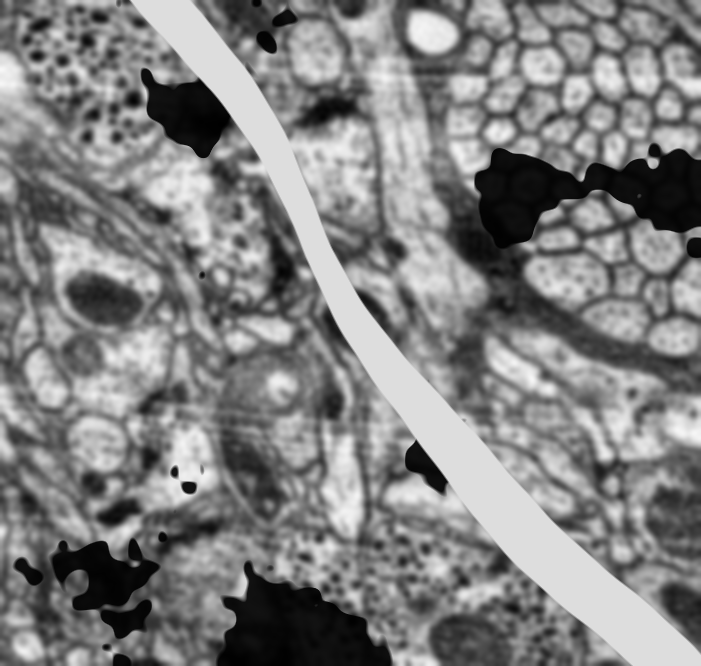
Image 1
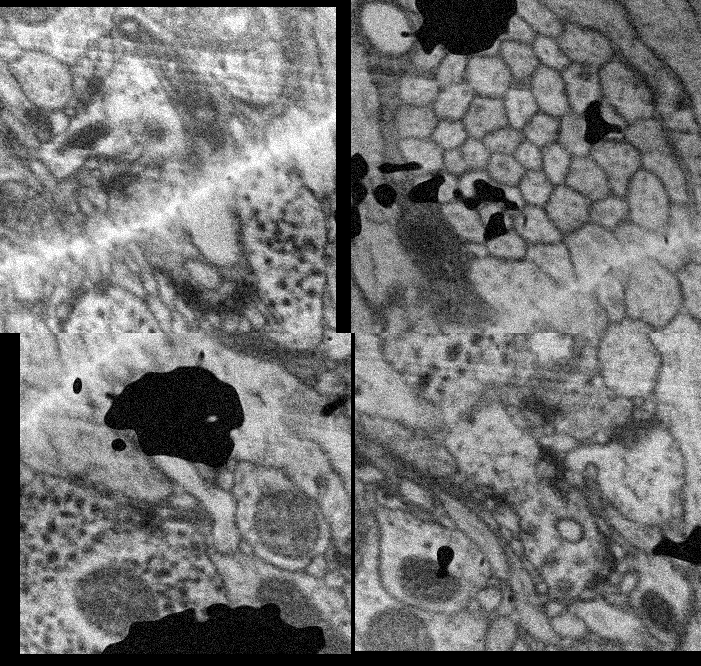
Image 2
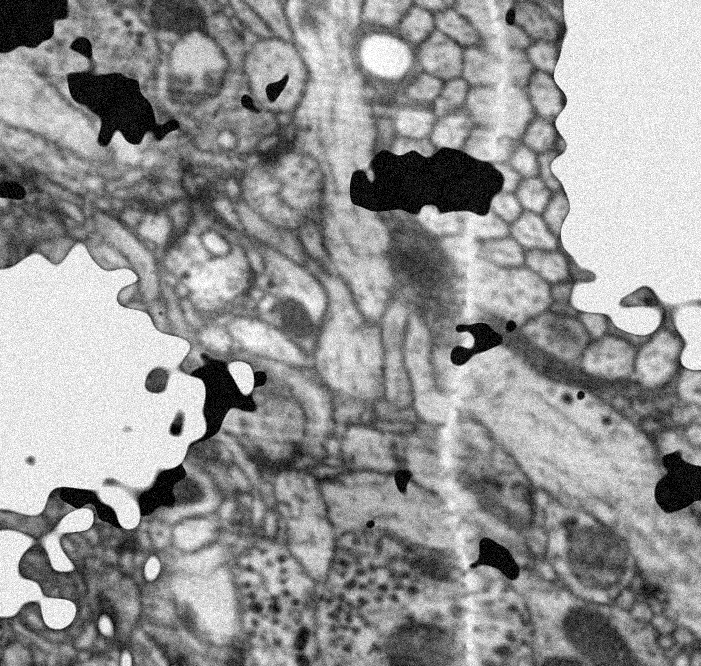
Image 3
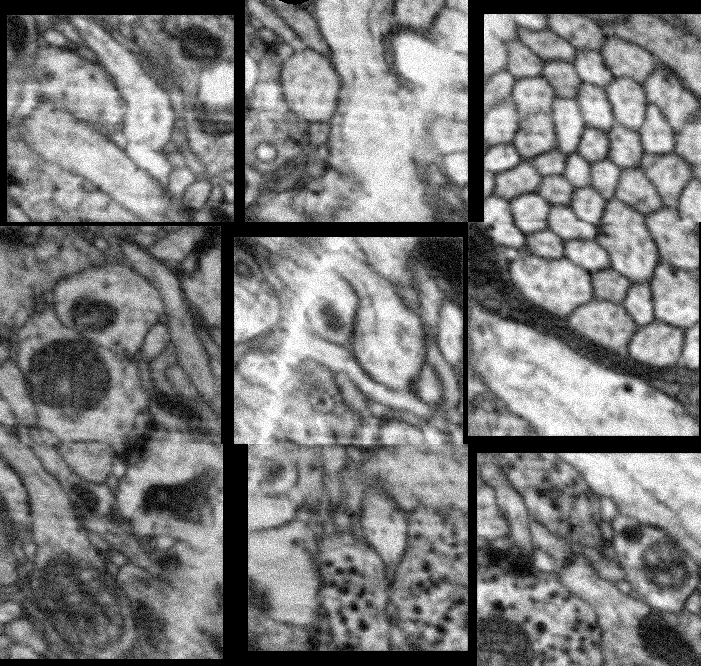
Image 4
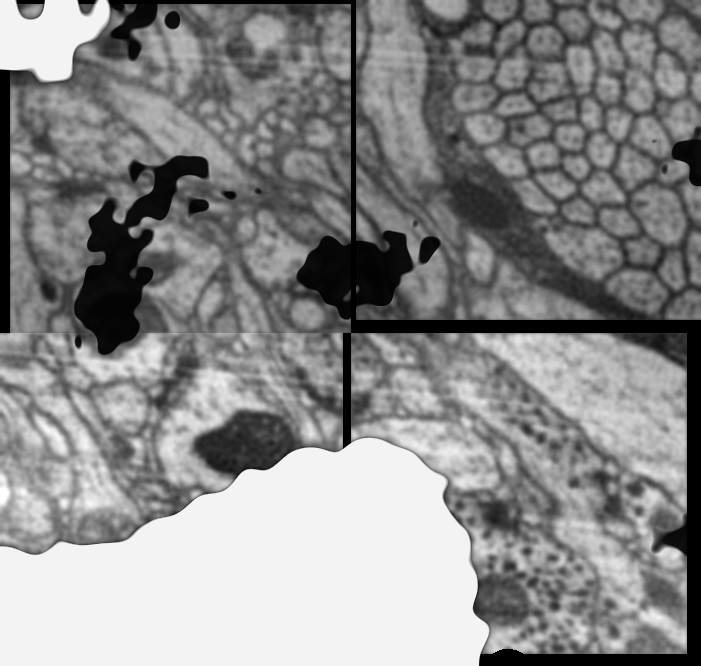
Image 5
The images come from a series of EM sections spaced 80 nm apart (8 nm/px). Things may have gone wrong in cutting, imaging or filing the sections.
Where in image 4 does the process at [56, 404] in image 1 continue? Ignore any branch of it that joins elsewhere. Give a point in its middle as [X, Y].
[10, 382]

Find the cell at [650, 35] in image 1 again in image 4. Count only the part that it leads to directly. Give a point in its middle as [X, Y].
[625, 59]

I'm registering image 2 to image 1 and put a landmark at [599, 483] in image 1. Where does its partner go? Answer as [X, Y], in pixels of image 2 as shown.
[209, 476]

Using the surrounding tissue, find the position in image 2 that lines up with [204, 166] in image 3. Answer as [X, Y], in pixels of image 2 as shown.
[558, 453]

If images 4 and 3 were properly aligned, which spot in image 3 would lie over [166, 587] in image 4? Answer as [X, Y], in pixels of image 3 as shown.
[124, 576]

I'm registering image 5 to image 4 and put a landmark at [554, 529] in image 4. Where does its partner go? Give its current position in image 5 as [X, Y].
[556, 483]

